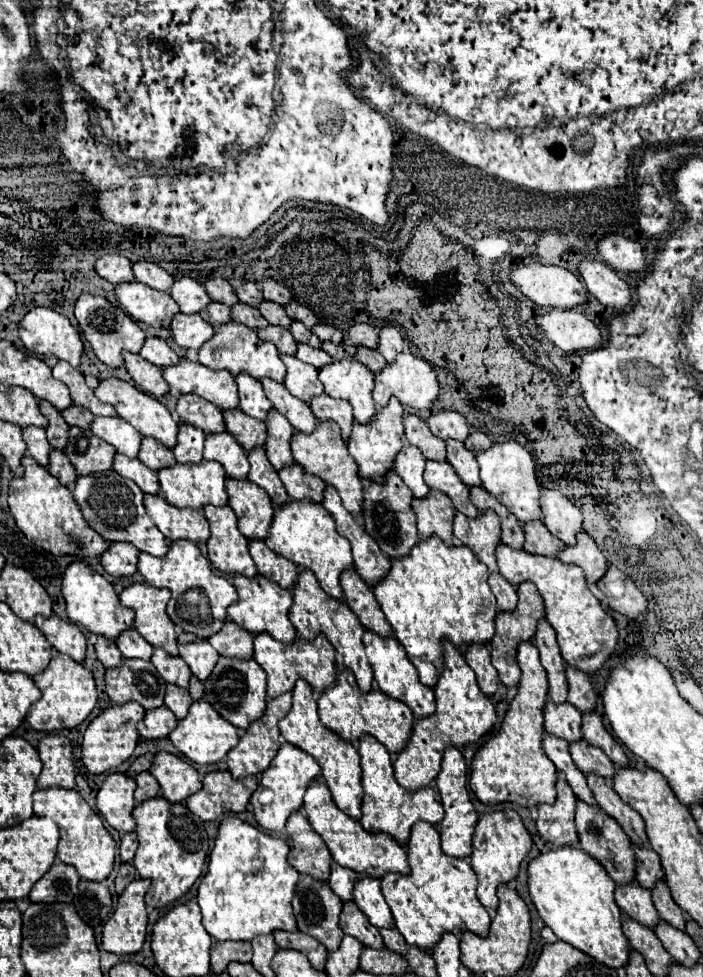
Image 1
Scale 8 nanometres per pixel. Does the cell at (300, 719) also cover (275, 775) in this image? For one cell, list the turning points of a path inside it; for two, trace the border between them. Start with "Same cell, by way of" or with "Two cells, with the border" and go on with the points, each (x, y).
Two cells, with the border (285, 741), (309, 754), (320, 765), (322, 778)

